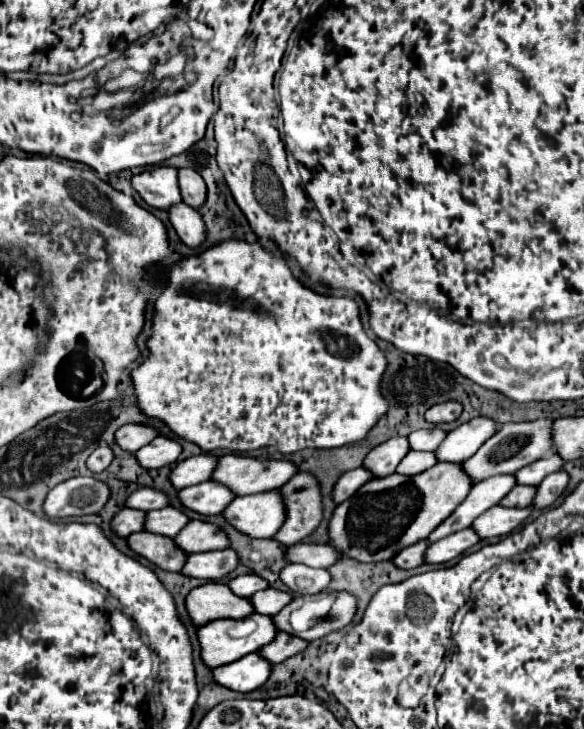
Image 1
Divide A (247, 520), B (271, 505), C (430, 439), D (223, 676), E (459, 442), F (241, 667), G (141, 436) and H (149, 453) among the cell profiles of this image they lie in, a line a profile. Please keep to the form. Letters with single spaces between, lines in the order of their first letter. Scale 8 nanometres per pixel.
A B
C
D F
E
G
H

